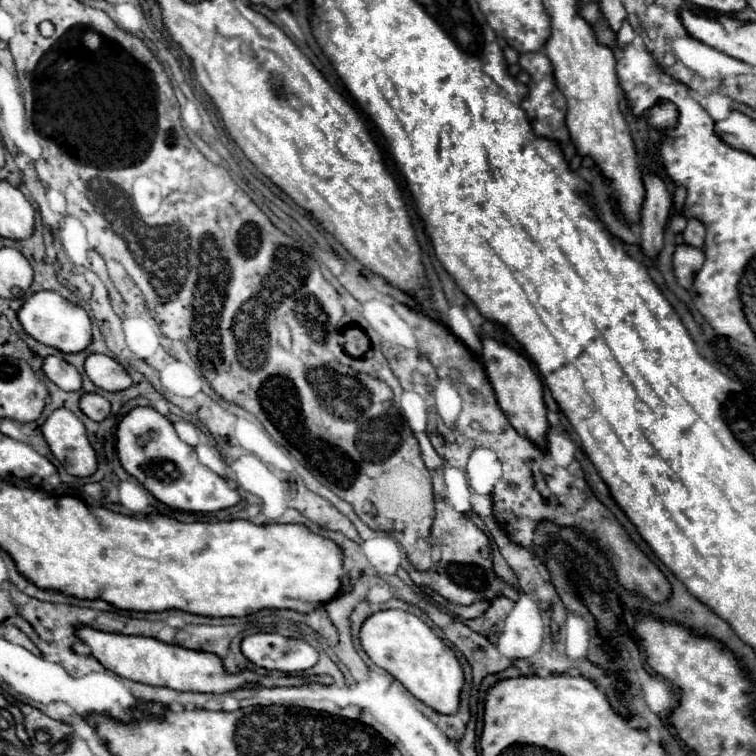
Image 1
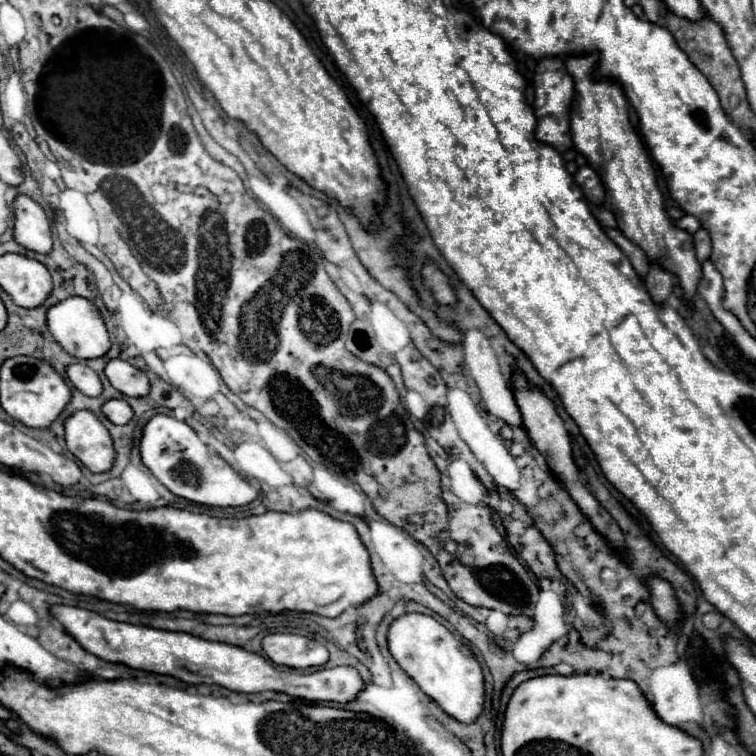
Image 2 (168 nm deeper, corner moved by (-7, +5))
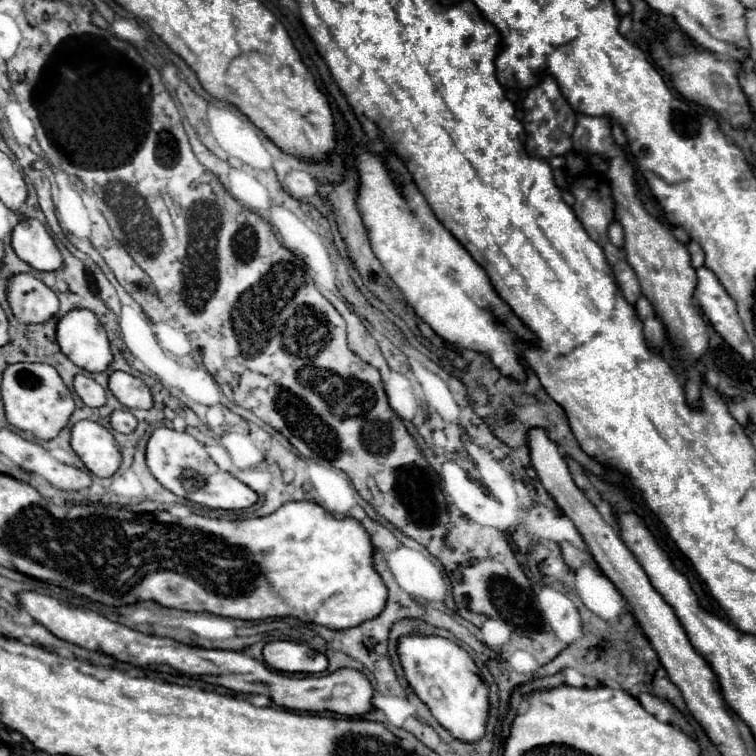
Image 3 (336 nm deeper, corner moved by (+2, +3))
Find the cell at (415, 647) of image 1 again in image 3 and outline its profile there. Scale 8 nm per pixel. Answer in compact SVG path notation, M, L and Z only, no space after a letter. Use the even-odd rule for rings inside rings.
M411 634L399 638L397 656L409 686L429 706L431 714L443 728L457 740L465 742L475 742L483 736L489 714L489 688L481 680L473 658L459 644L441 636Z

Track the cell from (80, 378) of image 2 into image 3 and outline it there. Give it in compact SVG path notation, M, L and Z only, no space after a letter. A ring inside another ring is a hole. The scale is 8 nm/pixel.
M77 374L73 380L73 388L77 392L77 396L91 408L99 408L105 404L105 390L89 376L85 374Z

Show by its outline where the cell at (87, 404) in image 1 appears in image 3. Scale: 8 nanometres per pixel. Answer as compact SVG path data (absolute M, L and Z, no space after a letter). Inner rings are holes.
M115 410L109 418L111 422L111 428L117 430L117 432L123 432L123 434L129 434L135 430L137 426L137 418L129 412L129 410Z

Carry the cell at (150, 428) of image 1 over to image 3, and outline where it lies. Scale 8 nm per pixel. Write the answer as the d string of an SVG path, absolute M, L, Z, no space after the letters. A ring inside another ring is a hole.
M167 426L155 428L147 442L145 460L155 480L173 494L177 494L179 498L187 498L207 508L223 508L223 510L241 510L257 502L257 494L229 472L219 470L219 466L205 452L203 444L199 444L187 432L177 432Z

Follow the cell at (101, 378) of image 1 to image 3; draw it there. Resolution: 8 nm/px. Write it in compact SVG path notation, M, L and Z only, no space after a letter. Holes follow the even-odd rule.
M111 372L109 390L125 408L147 410L153 406L153 398L147 384L127 372Z

